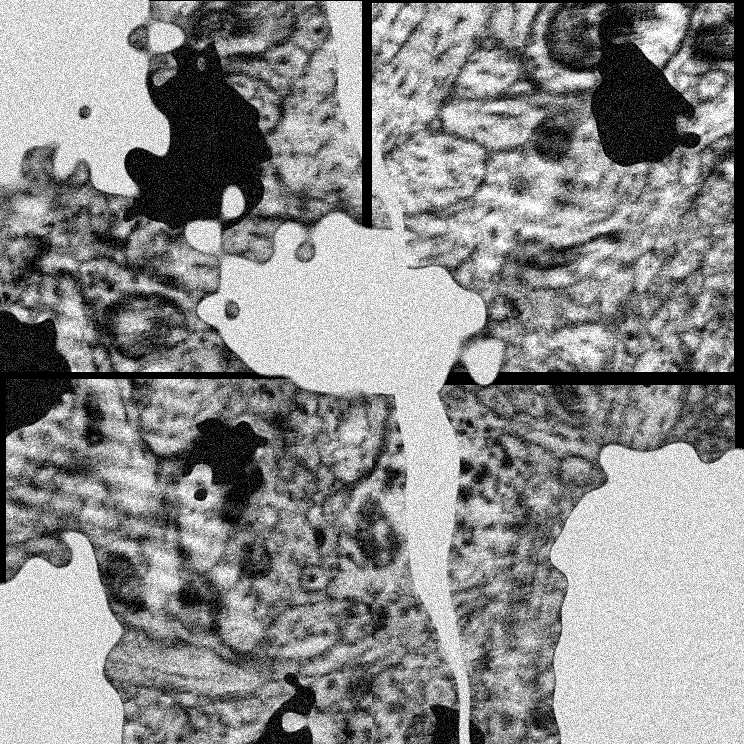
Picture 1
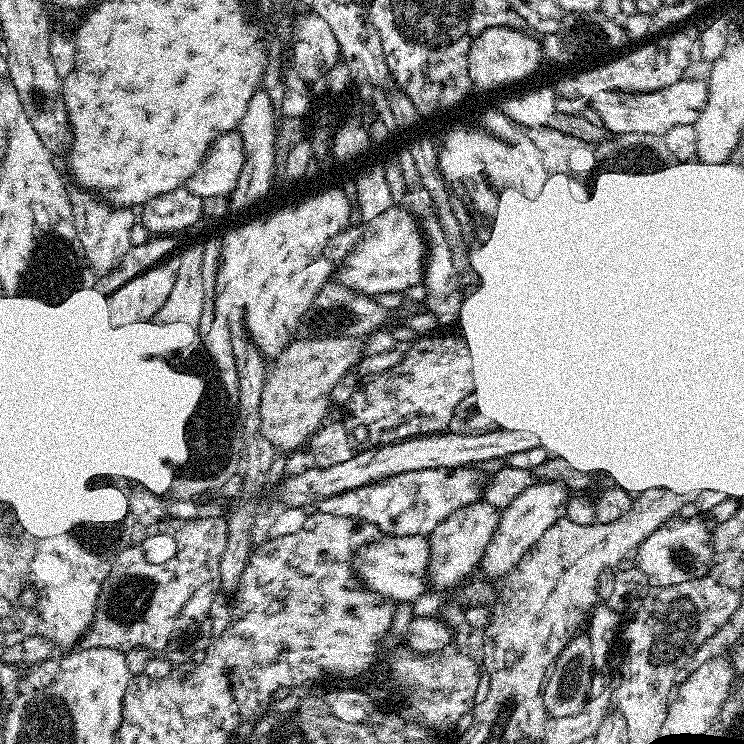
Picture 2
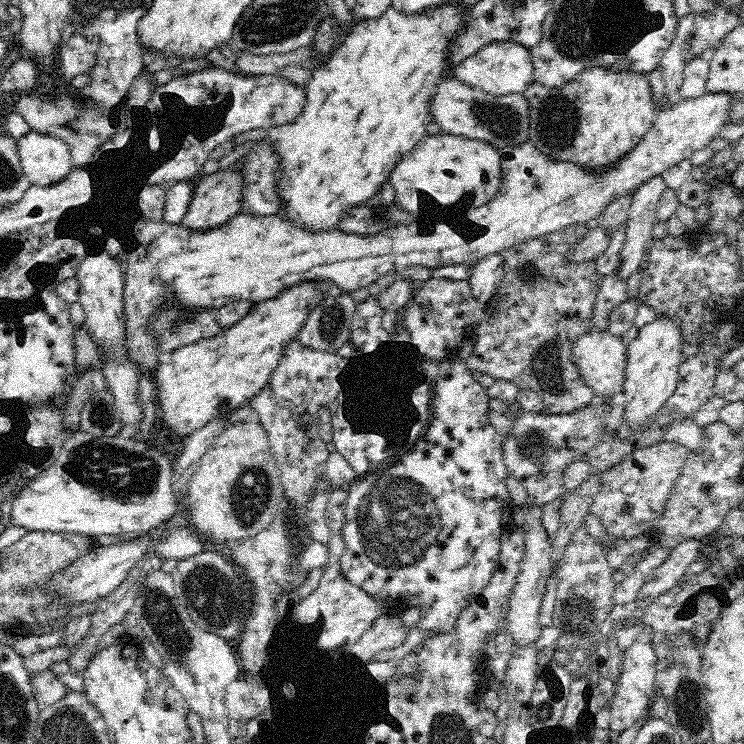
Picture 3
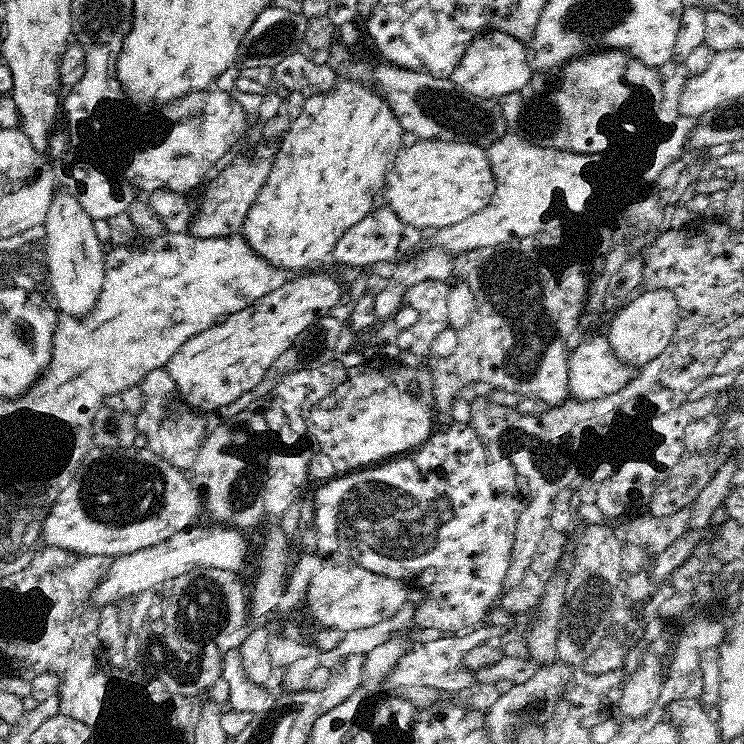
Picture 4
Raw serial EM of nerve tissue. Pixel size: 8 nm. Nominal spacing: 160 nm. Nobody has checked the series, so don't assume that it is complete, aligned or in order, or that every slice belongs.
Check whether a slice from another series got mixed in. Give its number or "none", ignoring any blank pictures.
none

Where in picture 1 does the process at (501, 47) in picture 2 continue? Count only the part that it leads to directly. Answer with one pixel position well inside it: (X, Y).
(490, 74)

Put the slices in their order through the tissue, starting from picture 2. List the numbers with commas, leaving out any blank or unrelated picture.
2, 4, 3, 1

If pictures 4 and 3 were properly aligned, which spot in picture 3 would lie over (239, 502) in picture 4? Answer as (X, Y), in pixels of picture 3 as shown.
(253, 507)

